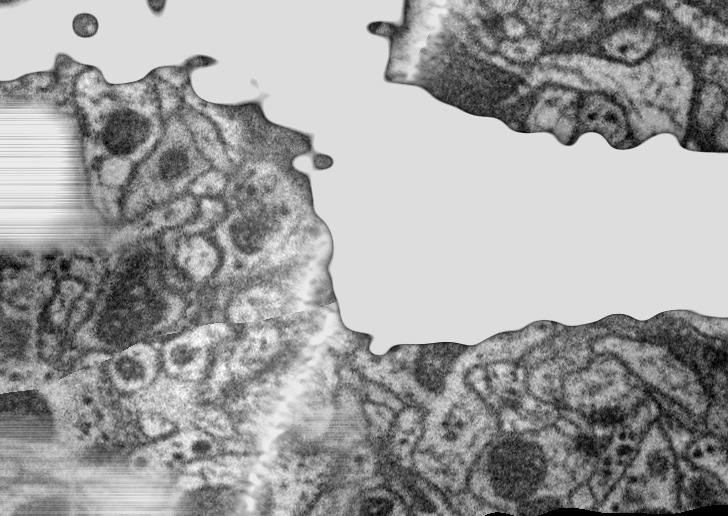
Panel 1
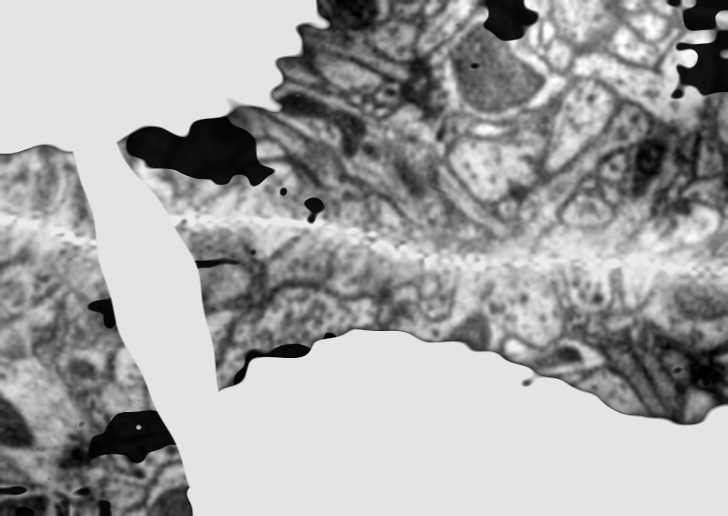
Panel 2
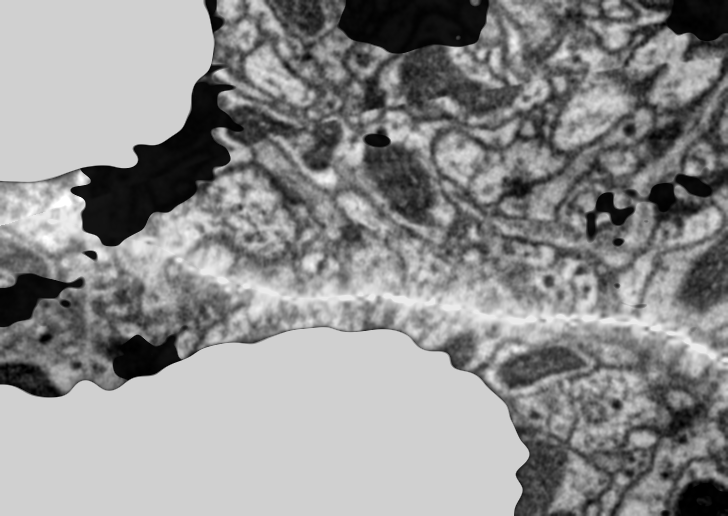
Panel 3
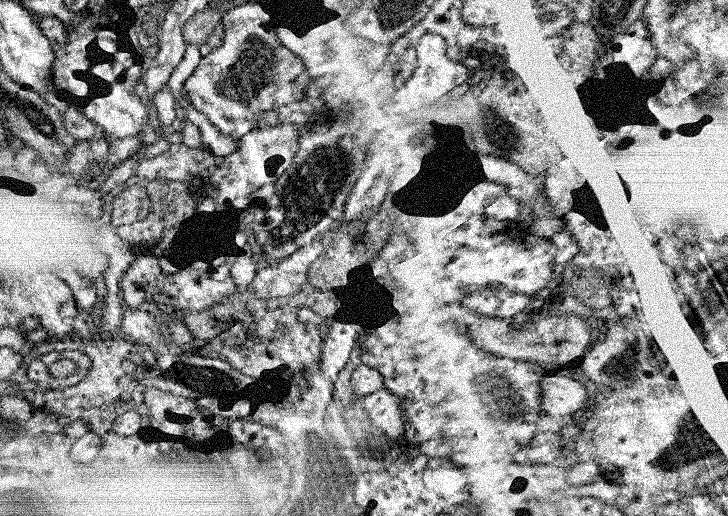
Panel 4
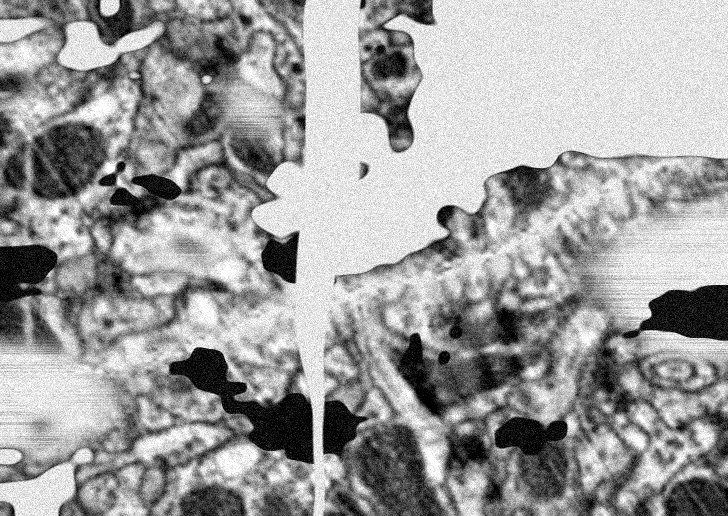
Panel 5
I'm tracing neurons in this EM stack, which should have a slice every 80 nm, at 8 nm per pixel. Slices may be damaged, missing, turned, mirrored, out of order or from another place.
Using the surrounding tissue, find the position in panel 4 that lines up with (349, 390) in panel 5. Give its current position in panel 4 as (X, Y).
(353, 409)

